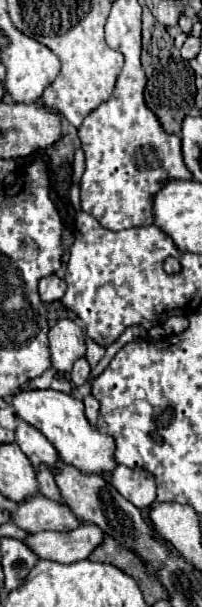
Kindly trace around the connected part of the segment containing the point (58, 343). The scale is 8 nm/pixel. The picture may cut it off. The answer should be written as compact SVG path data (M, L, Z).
M59 319L49 329L51 363L57 371L71 371L73 363L85 355L83 329L71 319Z

